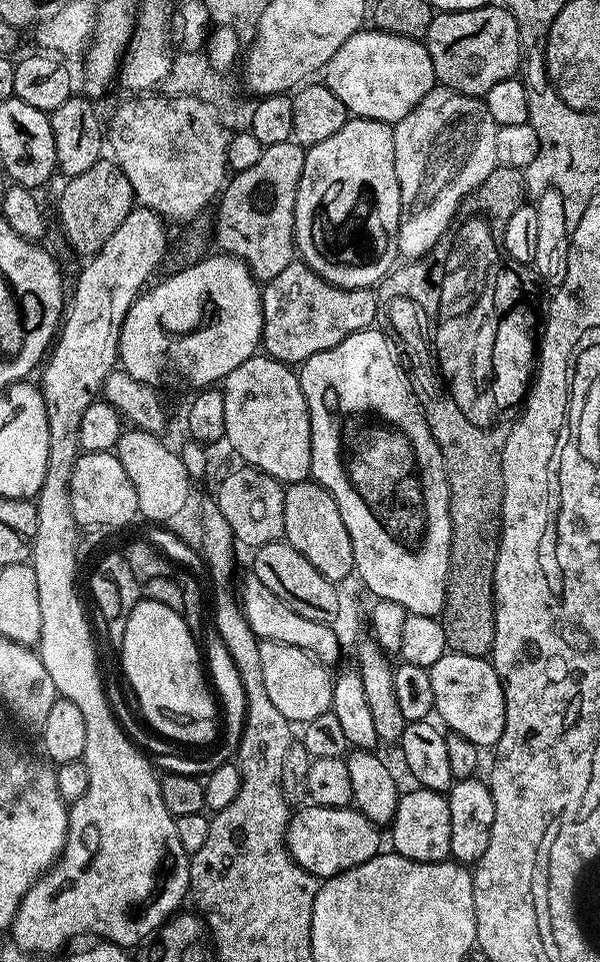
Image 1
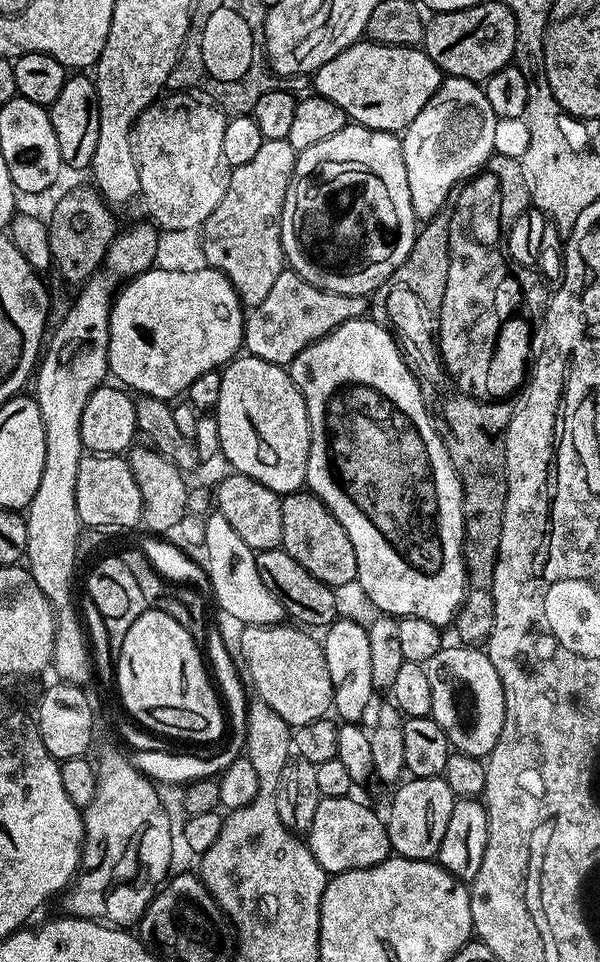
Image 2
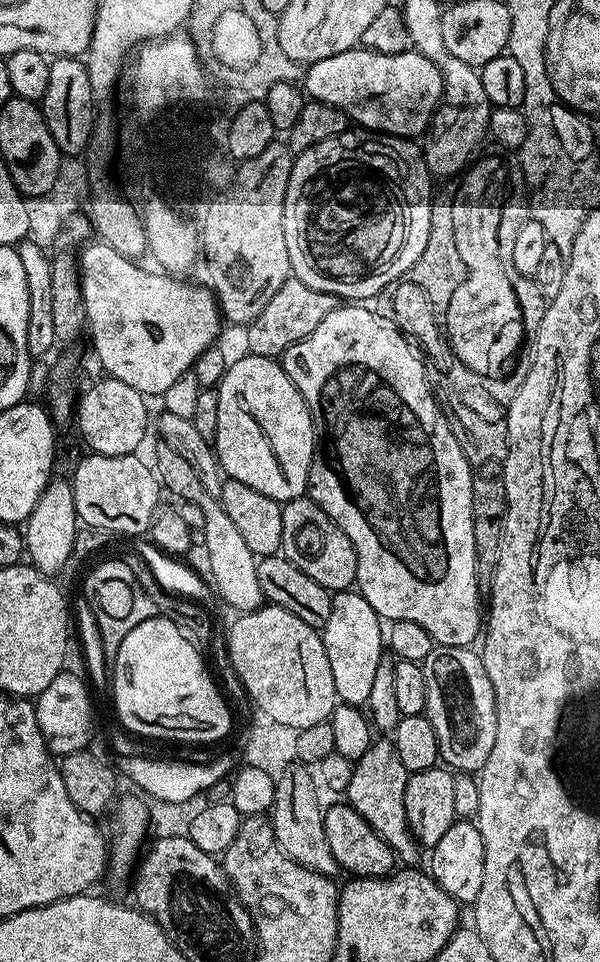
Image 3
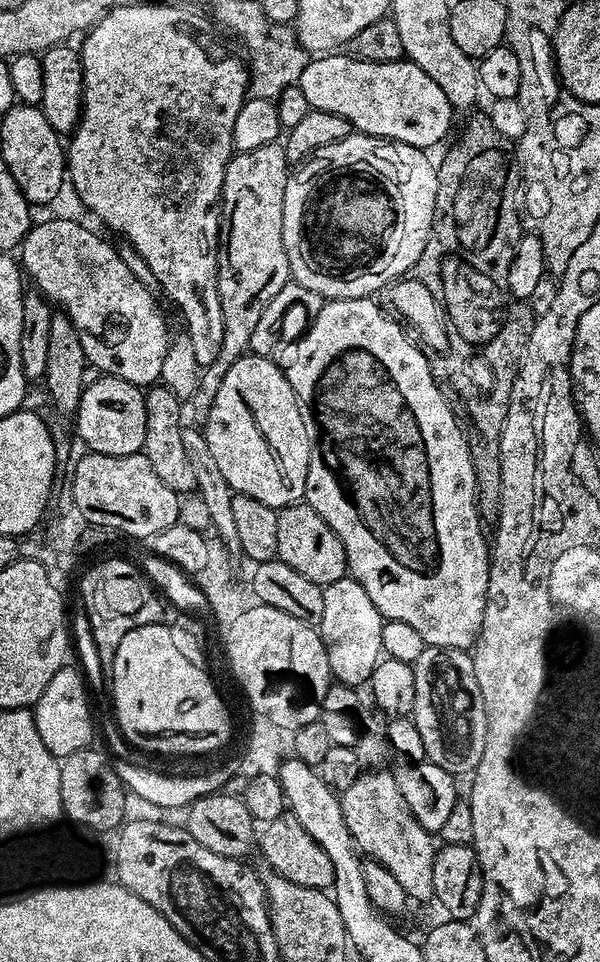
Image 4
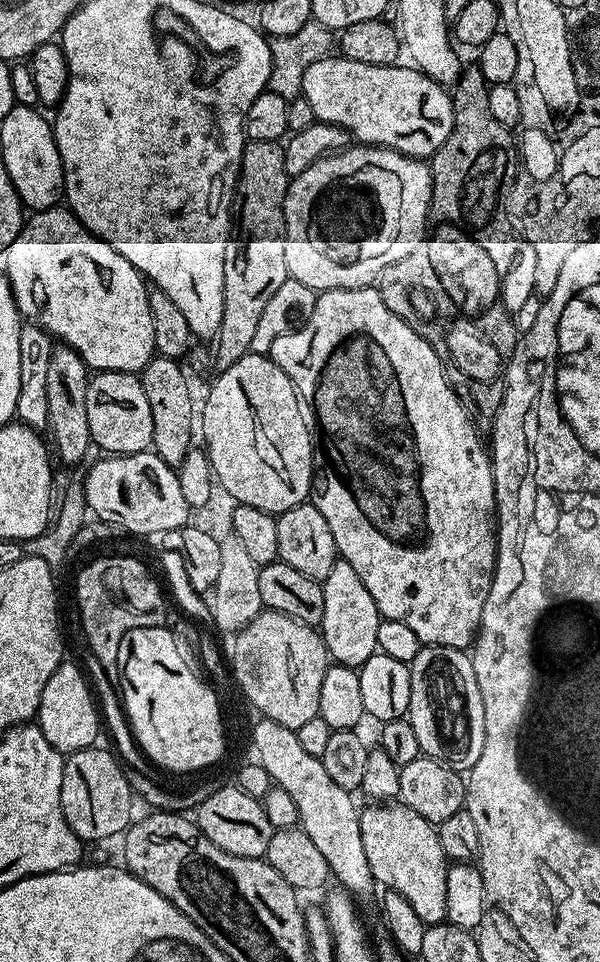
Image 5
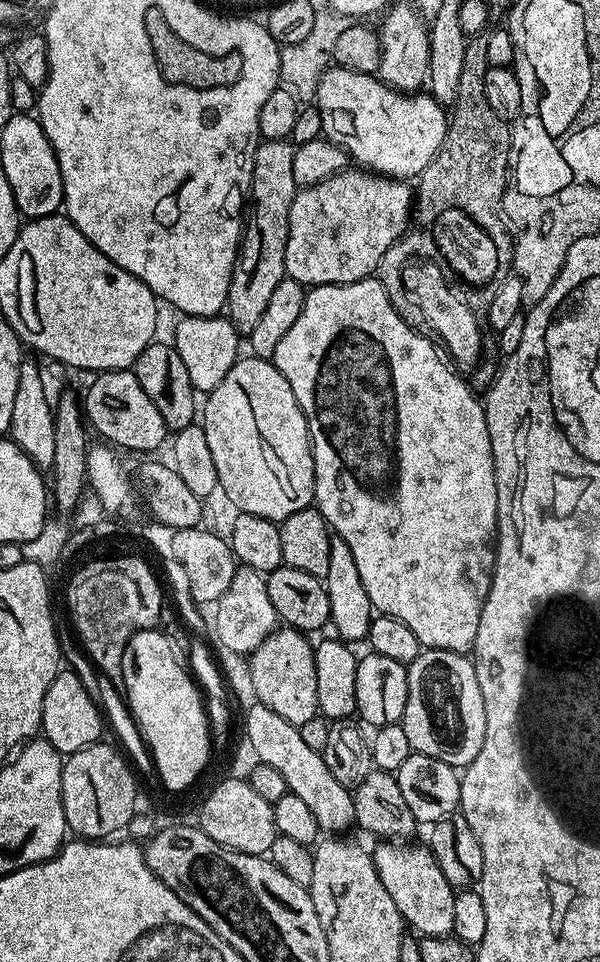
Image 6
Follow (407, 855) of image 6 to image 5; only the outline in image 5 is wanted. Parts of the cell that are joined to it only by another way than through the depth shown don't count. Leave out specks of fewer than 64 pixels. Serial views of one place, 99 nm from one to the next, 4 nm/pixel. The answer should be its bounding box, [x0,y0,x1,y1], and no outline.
[360,802,450,925]

